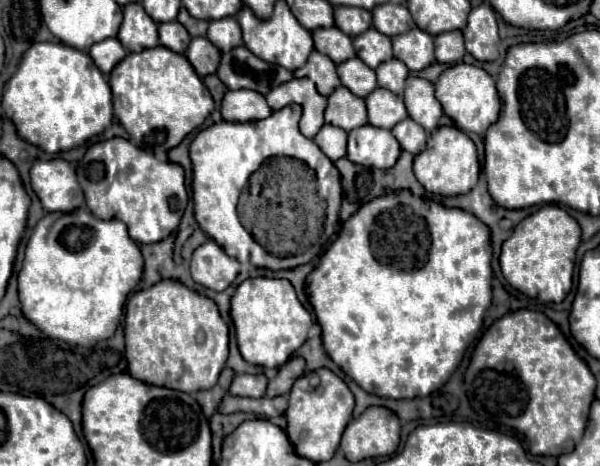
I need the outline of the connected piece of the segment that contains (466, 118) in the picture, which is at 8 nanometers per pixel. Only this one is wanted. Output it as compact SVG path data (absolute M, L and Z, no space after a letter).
M454 64L446 68L436 86L436 98L444 108L444 114L454 120L454 124L464 132L484 134L490 124L498 120L500 114L500 98L496 94L496 84L488 72L472 64Z

